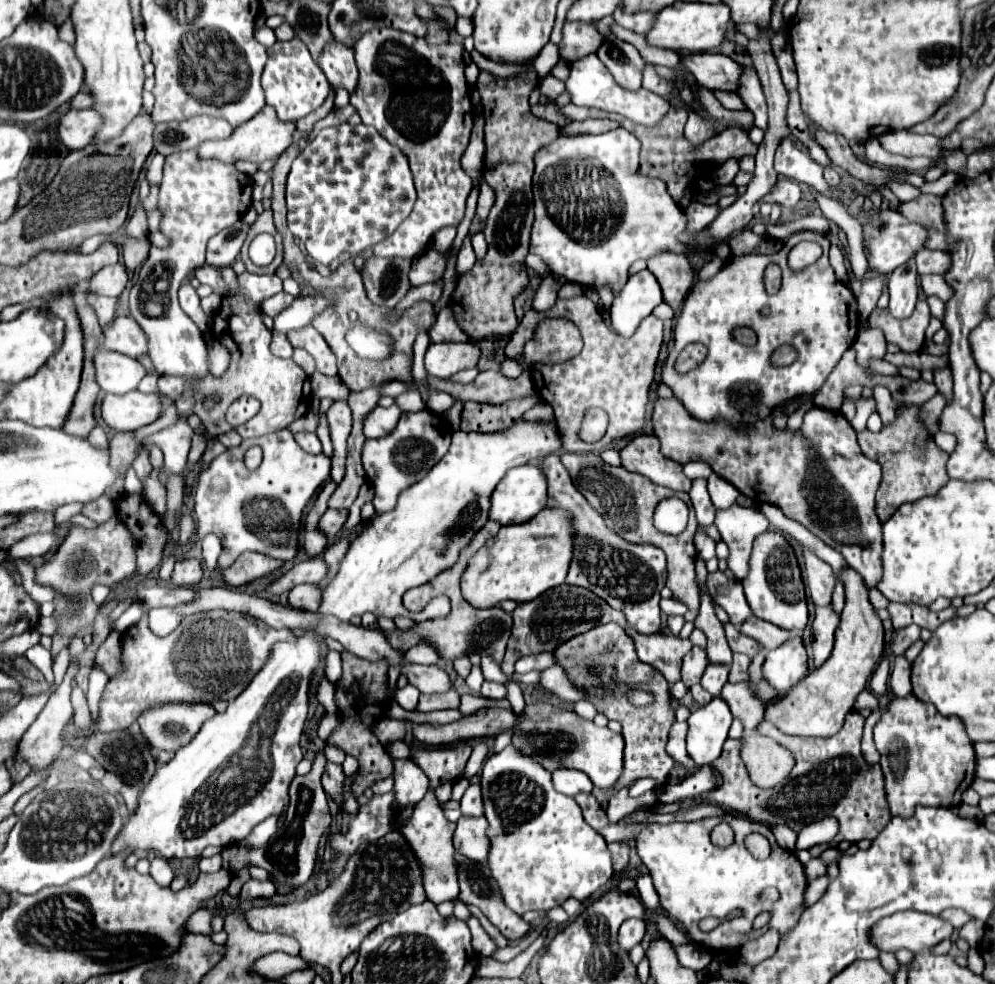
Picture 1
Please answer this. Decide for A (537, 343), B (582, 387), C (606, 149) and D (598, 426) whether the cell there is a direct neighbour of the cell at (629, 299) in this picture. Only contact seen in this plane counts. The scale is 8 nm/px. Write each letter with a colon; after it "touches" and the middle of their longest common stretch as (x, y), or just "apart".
A: apart
B: touches (623, 335)
C: touches (623, 287)
D: apart

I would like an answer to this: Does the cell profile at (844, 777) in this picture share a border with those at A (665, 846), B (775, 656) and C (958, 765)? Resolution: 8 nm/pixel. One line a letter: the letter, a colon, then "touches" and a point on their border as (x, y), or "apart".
A: touches (749, 819)
B: apart
C: touches (884, 790)

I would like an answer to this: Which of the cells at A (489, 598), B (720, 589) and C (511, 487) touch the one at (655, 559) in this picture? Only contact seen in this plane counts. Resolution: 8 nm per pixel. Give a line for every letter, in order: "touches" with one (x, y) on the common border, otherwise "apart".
A: touches (571, 536)
B: apart
C: touches (545, 482)

